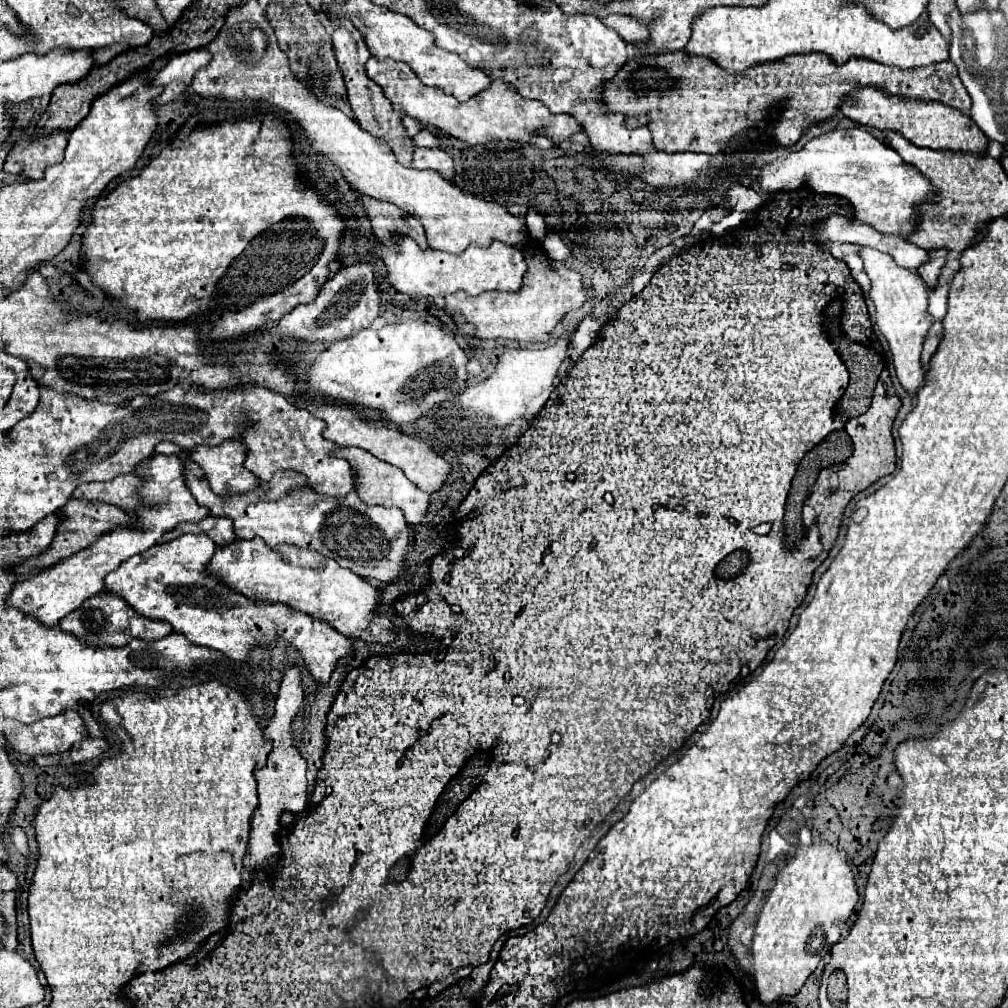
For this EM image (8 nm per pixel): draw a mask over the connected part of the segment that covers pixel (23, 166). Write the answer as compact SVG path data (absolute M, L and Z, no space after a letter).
M33 127L25 129L21 135L21 141L13 147L5 169L9 173L21 175L25 179L39 179L43 177L43 171L55 163L63 161L63 151L67 147L67 135L53 133L47 137L33 137Z

